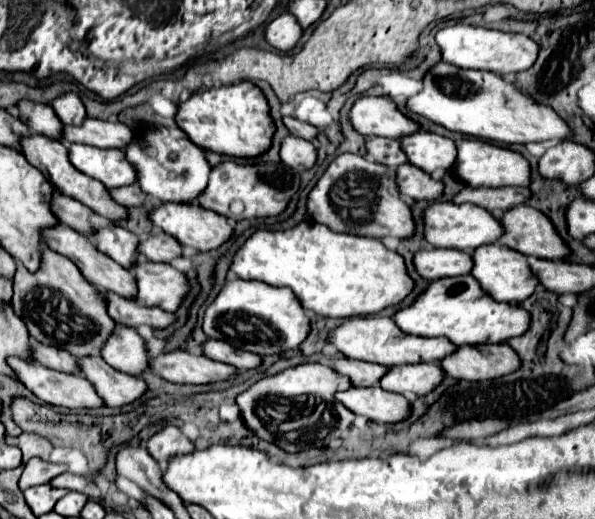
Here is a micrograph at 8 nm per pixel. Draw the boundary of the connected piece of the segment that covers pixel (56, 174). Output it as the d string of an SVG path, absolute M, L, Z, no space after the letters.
M32 134L30 138L22 138L22 154L26 156L26 160L28 160L34 168L38 168L38 170L44 174L44 178L46 178L48 182L54 184L54 188L56 188L58 192L62 192L62 194L66 194L66 196L70 196L70 198L76 198L78 202L86 204L88 208L92 208L96 214L104 216L104 218L110 220L112 224L114 224L114 222L122 222L122 220L128 218L128 208L124 208L124 206L120 206L118 202L114 202L112 196L108 194L108 190L102 186L102 182L98 182L98 180L94 180L94 178L82 174L80 170L76 170L76 168L72 166L70 158L68 158L68 148L66 148L62 142L54 142L54 140L50 140L50 138L46 138L46 136Z

